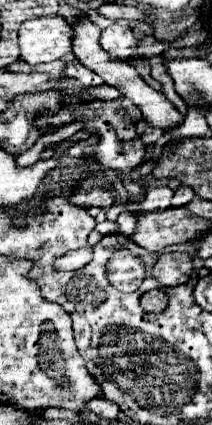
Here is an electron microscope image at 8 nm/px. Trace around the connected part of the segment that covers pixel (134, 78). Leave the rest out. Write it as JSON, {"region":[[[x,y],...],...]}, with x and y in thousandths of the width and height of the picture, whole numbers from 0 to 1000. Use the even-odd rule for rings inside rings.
{"region":[[[406,40],[368,45],[368,54],[349,54],[349,92],[340,92],[340,125],[349,125],[349,134],[396,158],[415,158],[443,172],[462,172],[500,191],[500,200],[557,209],[594,233],[613,233],[670,261],[670,275],[679,275],[679,285],[698,285],[698,294],[745,299],[764,308],[792,308],[792,304],[821,304],[821,299],[858,294],[868,271],[840,266],[821,256],[821,247],[764,219],[745,219],[708,200],[689,200],[679,186],[660,181],[660,172],[613,148],[594,148],[575,139],[528,139],[509,125],[491,125],[491,115],[472,115],[472,101],[462,101],[453,87],[462,87],[453,59],[425,45],[406,45]]]}

